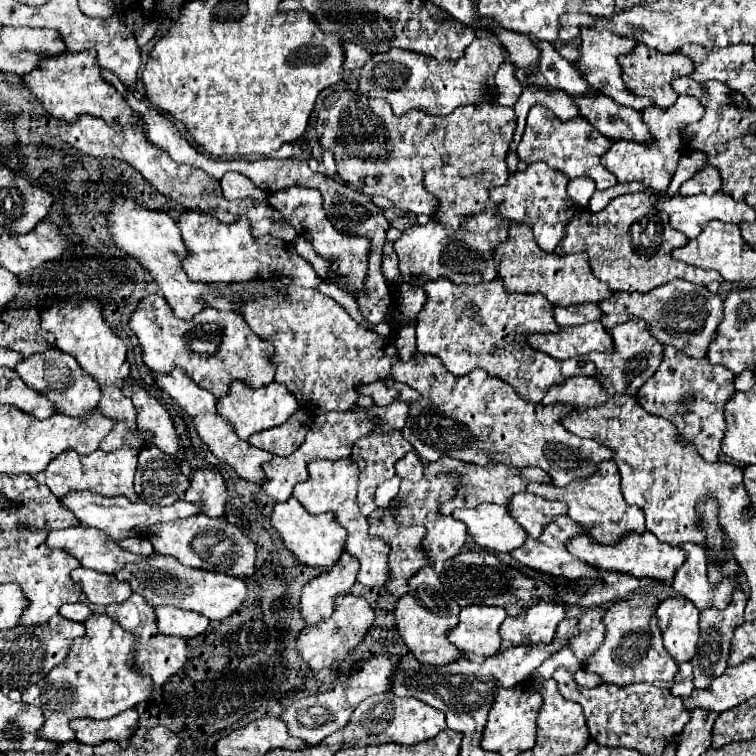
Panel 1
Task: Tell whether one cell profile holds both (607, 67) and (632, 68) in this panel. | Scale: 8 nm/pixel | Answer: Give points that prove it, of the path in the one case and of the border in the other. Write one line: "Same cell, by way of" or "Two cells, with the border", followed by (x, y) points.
Two cells, with the border (638, 42), (630, 53), (622, 54), (619, 59), (619, 65), (622, 66), (622, 78), (627, 89), (638, 98), (648, 98), (651, 105)

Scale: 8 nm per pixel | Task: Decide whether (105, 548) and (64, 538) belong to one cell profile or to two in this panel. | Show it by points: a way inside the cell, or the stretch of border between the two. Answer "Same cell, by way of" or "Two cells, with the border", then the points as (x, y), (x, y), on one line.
Same cell, by way of (85, 537)

